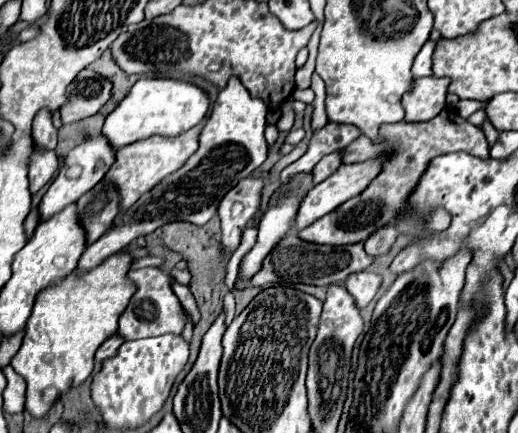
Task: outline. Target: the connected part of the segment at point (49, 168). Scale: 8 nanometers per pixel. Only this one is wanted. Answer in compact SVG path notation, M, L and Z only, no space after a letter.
M32 151L28 163L28 179L30 179L30 193L40 191L52 177L58 173L58 157L54 151Z

